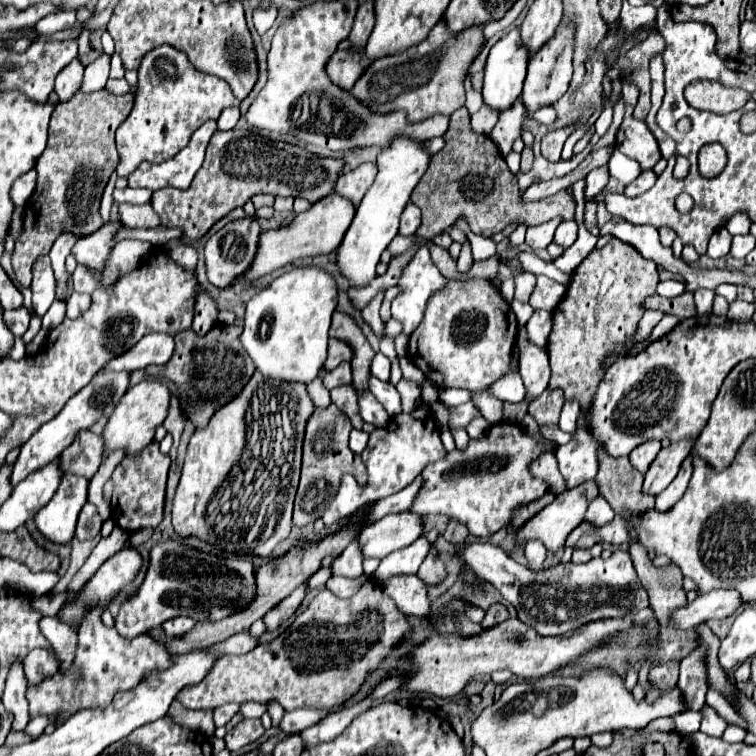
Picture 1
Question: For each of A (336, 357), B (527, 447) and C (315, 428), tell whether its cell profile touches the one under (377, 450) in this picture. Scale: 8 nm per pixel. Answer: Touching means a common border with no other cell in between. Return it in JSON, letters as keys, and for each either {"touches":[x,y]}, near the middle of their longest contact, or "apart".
{"A":"apart","B":{"touches":[435,462]},"C":{"touches":[356,480]}}

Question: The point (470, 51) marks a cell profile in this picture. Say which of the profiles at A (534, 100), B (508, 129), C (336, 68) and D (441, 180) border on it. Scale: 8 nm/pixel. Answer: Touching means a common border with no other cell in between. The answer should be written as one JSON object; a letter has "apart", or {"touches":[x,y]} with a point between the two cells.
{"A":"apart","B":"apart","C":{"touches":[359,76]},"D":{"touches":[456,110]}}

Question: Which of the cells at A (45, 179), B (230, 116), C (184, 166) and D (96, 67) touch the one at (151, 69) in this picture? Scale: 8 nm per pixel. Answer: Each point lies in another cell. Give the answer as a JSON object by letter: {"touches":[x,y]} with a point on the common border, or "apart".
{"A":{"touches":[116,131]},"B":{"touches":[225,108]},"C":{"touches":[175,154]},"D":"apart"}

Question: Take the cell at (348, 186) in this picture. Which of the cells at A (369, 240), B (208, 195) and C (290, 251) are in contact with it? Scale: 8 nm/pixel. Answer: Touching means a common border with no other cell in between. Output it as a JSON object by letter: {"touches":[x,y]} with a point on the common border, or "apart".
{"A":{"touches":[371,184]},"B":{"touches":[335,183]},"C":{"touches":[345,198]}}

